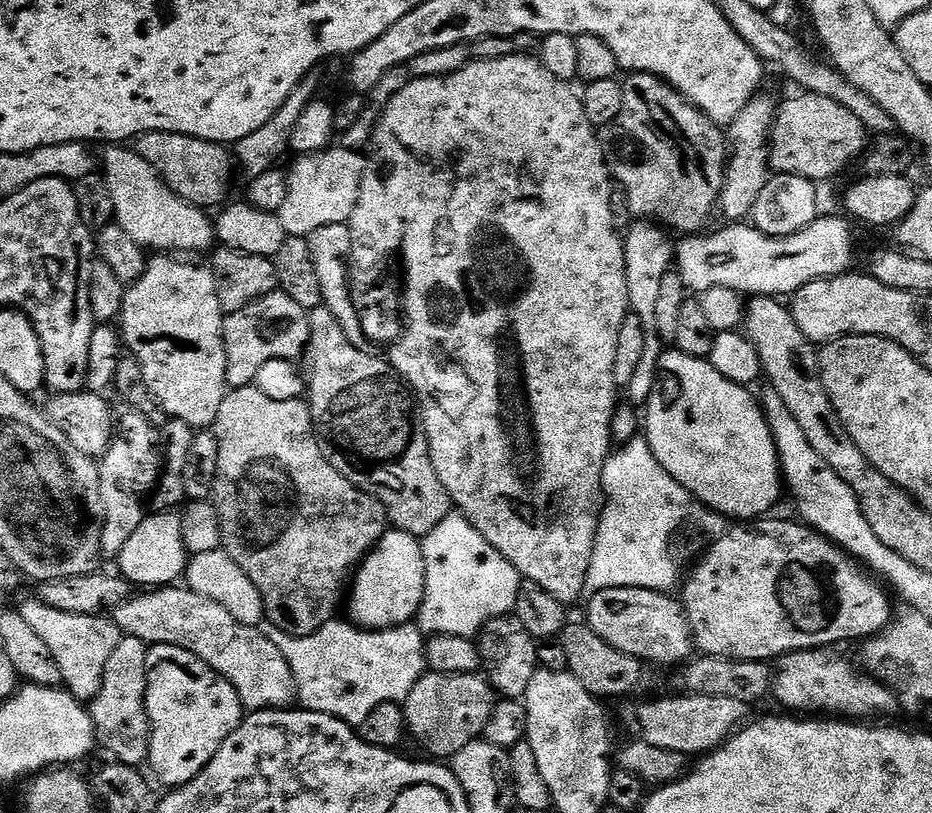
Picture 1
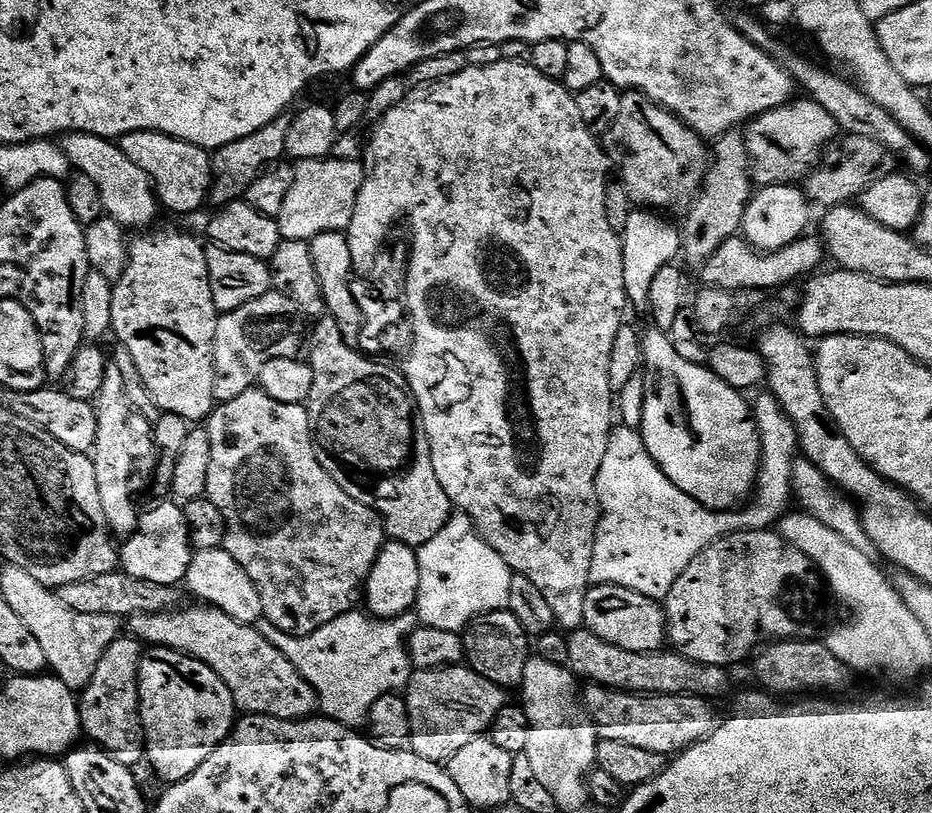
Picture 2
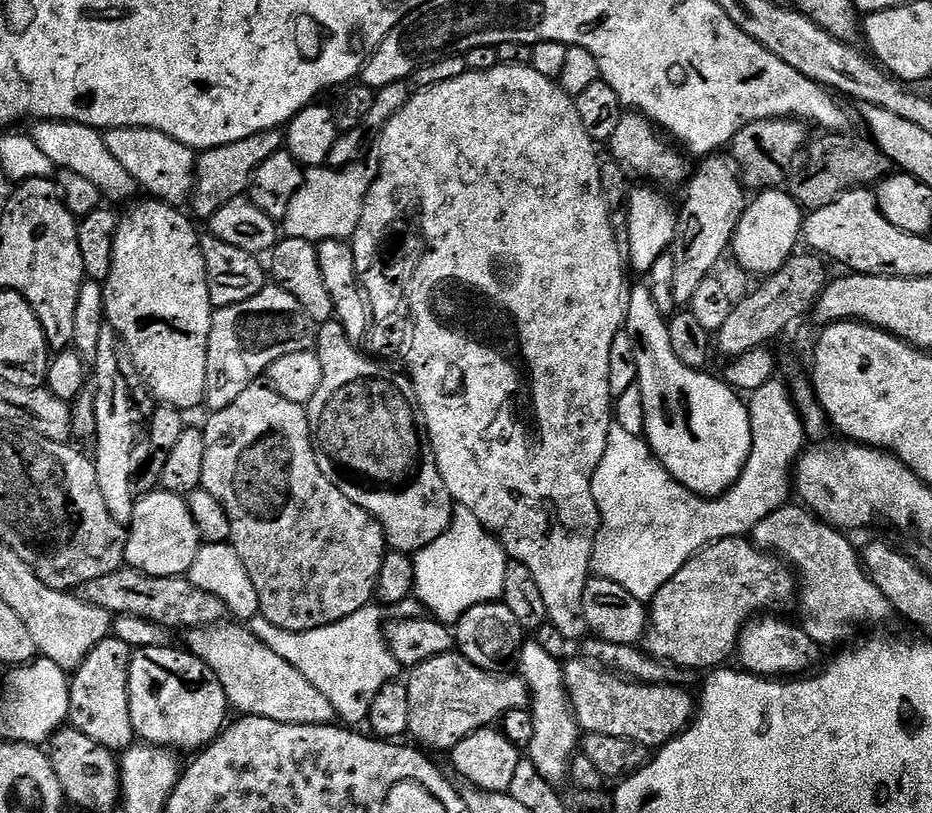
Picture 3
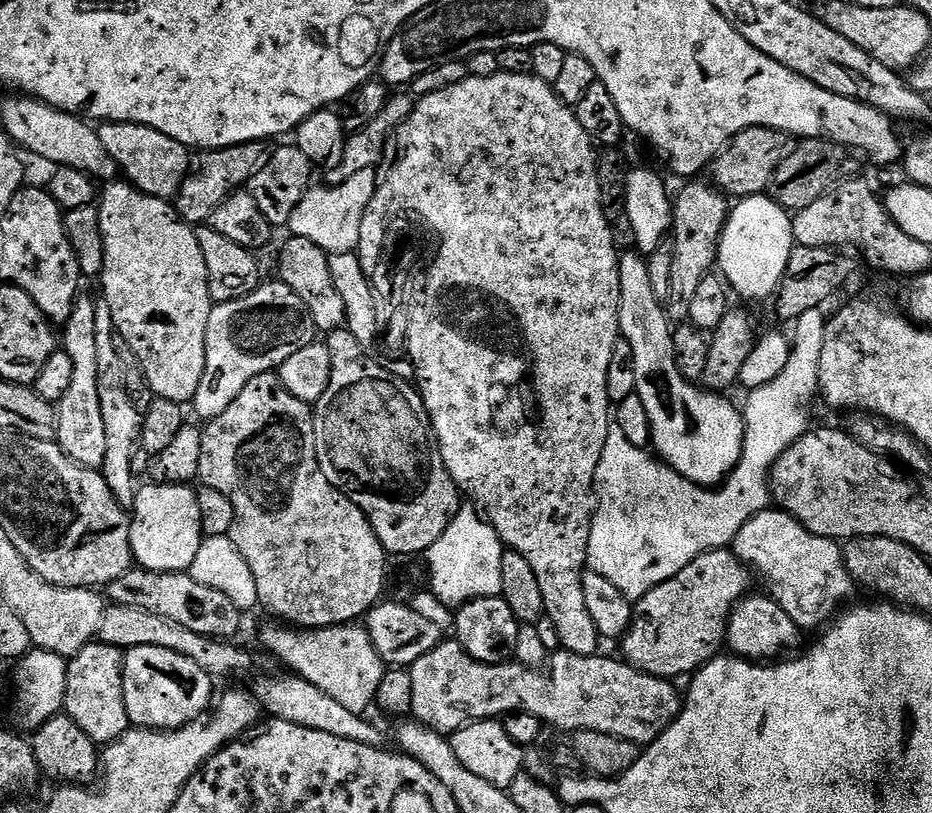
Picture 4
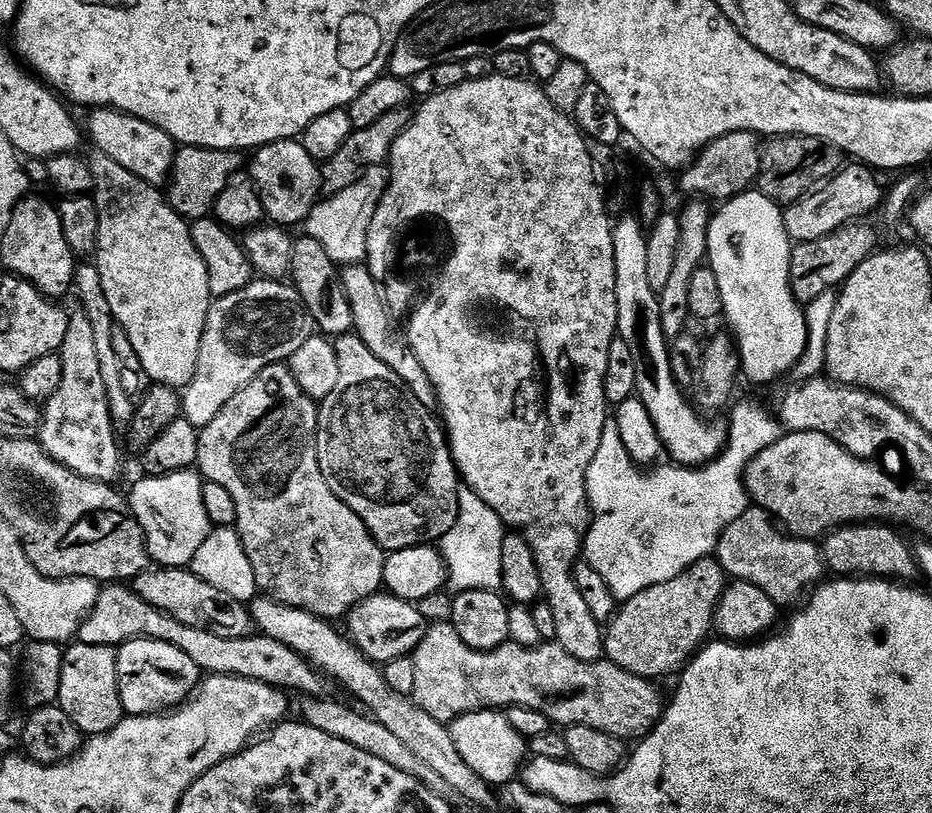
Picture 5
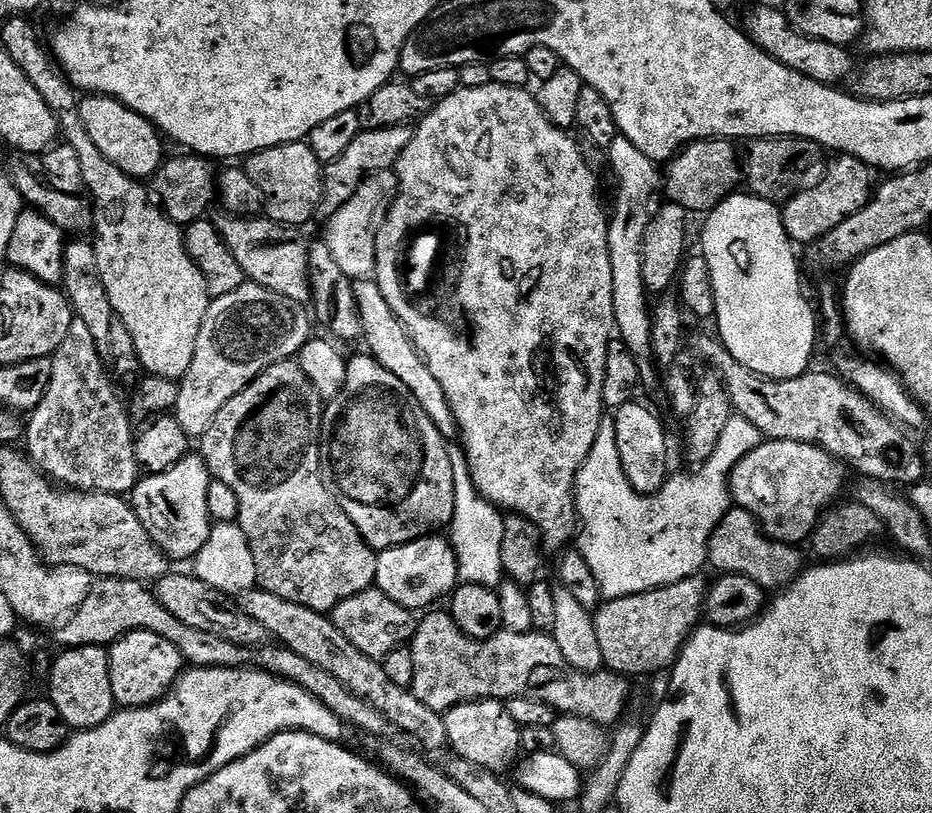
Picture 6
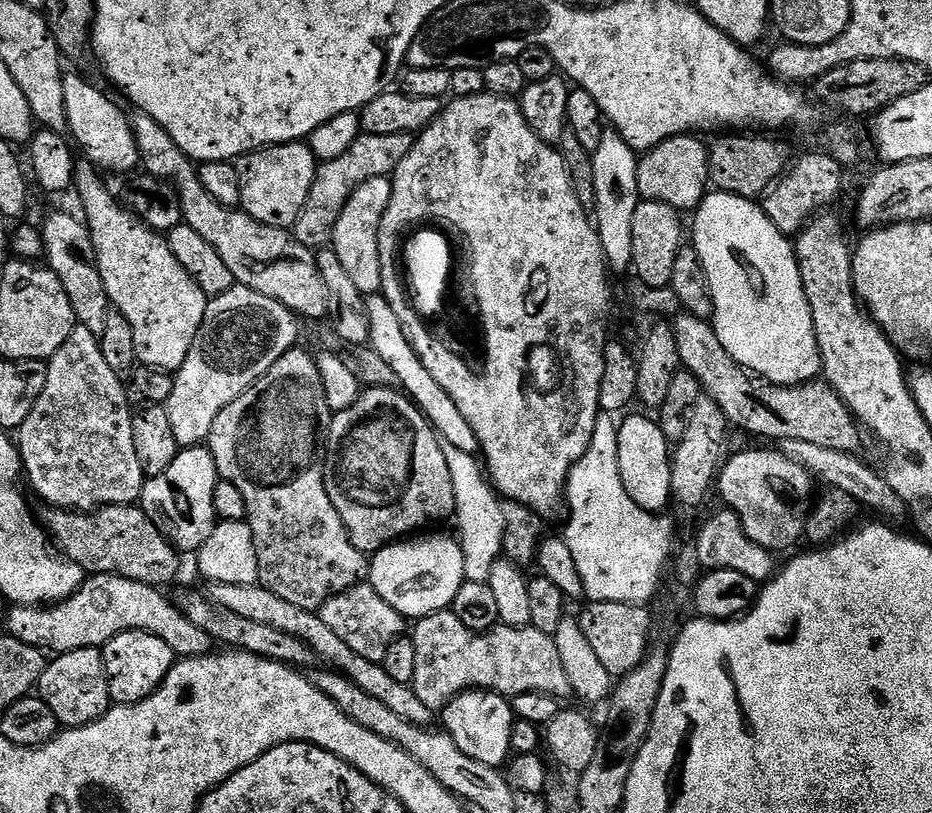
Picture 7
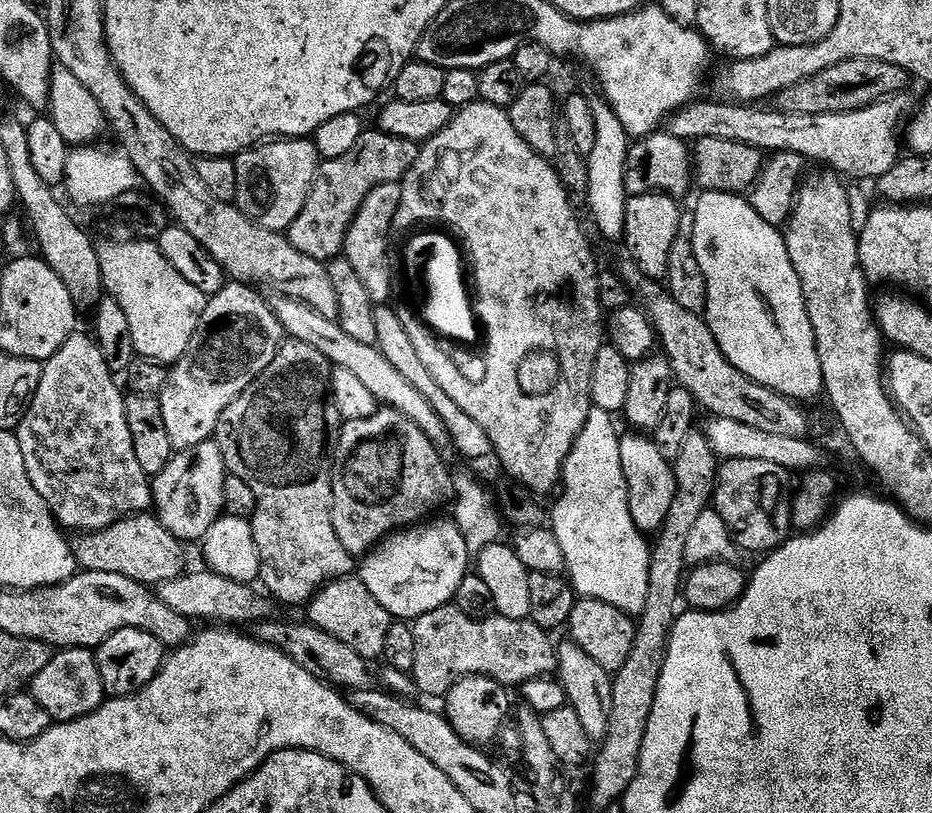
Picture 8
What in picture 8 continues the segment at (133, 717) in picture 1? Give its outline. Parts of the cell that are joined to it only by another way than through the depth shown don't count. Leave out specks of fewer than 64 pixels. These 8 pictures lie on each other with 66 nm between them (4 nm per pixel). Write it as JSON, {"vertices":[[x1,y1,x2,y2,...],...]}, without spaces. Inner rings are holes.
{"vertices":[[66,648,57,651,52,661,32,679,30,694,52,716,53,721,65,724,91,712,97,712,104,705,106,693,102,686,102,674,98,670,96,654,90,648]]}

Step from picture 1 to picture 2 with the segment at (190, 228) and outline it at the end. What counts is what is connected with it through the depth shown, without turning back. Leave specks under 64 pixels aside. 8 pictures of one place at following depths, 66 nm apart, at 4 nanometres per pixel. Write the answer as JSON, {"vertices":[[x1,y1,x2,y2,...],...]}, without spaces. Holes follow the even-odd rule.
{"vertices":[[73,132,63,137,62,147,73,169,79,175,91,178,94,186,98,186,105,213,113,216,119,224,124,225,125,229,140,227,143,229,148,226,143,224,148,224,155,218,158,199,152,181,141,168,130,162,130,158,126,158,126,154,122,154,119,143,85,132]]}

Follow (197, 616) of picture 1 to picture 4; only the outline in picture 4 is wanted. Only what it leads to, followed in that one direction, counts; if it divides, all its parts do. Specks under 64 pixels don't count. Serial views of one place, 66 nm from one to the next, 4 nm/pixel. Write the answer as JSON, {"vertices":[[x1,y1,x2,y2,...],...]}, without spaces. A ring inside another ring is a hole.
{"vertices":[[295,674,284,675,288,676,264,676,254,687,255,698,269,717,294,722,310,730,322,730,322,734,334,734,334,738,346,738,350,742,362,742,366,746,378,748,385,743,383,734,368,718,346,710,346,706,334,702,330,694,318,690,318,686,306,682,302,677]]}

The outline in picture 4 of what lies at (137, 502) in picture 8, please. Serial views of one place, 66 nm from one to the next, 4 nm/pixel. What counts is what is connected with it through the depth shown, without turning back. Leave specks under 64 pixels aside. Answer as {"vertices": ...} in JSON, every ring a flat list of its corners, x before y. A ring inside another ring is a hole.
{"vertices":[[87,294,77,296,68,323,62,328,62,350,74,366,74,374,70,378,70,390,66,390,66,394,62,394,55,405,54,439,71,460,81,464,83,468,100,470,103,469,106,458,106,426,102,423,102,402,98,402,96,305,97,301,91,300]]}

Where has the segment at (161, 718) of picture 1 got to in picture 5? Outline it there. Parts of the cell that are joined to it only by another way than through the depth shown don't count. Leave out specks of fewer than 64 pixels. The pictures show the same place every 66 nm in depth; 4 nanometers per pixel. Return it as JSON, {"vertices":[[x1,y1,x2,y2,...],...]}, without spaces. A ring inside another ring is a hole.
{"vertices":[[127,640,116,648,118,694,129,716,155,716,180,707,200,683,202,673,178,646,157,640]]}

